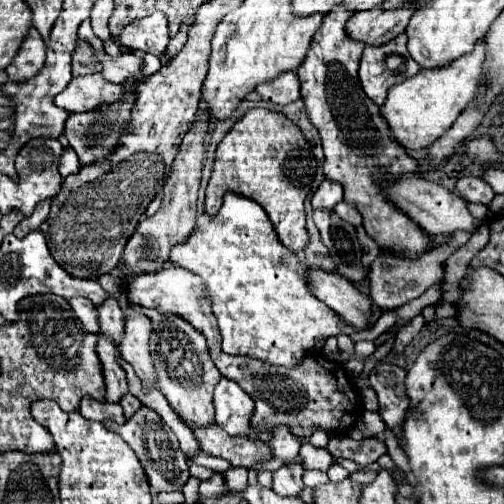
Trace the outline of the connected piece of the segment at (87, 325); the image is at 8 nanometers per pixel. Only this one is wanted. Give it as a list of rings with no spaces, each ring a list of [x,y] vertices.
[[[77,296],[77,298],[71,298],[69,304],[71,304],[75,316],[81,320],[83,328],[87,332],[93,332],[95,334],[99,330],[99,322],[97,322],[97,308],[93,306],[93,302],[87,300],[87,298]]]

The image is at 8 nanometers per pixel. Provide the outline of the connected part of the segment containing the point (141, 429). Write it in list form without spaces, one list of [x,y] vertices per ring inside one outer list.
[[[141,406],[123,424],[117,424],[113,420],[105,420],[103,424],[109,430],[115,430],[117,434],[121,434],[121,438],[133,448],[141,466],[147,472],[147,478],[151,484],[151,494],[157,494],[161,490],[181,490],[183,488],[183,484],[189,478],[187,456],[179,450],[179,442],[177,442],[177,436],[173,434],[173,430],[161,420],[161,416],[155,410],[151,410],[149,406]]]

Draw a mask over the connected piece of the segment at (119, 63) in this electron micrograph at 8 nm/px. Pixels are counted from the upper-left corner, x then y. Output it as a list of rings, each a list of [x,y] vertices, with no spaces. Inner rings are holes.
[[[85,20],[79,28],[79,36],[77,36],[77,44],[87,42],[93,48],[93,54],[97,56],[99,64],[101,64],[101,76],[109,82],[121,84],[125,82],[125,78],[129,78],[129,74],[137,74],[139,76],[139,68],[141,68],[141,58],[133,56],[133,54],[119,54],[119,56],[109,56],[103,50],[103,42],[91,32],[89,20]]]

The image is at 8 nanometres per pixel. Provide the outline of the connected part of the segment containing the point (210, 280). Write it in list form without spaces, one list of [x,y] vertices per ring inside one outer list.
[[[227,192],[223,196],[223,206],[209,218],[207,228],[197,226],[185,242],[171,246],[169,262],[203,280],[205,298],[211,302],[211,310],[219,322],[225,352],[249,354],[285,368],[297,364],[305,354],[311,354],[321,338],[347,334],[355,343],[375,341],[398,319],[411,320],[423,308],[442,300],[441,289],[433,286],[407,304],[383,312],[372,328],[355,330],[305,290],[299,258],[277,242],[277,234],[273,234],[273,224],[265,210],[237,192]]]

